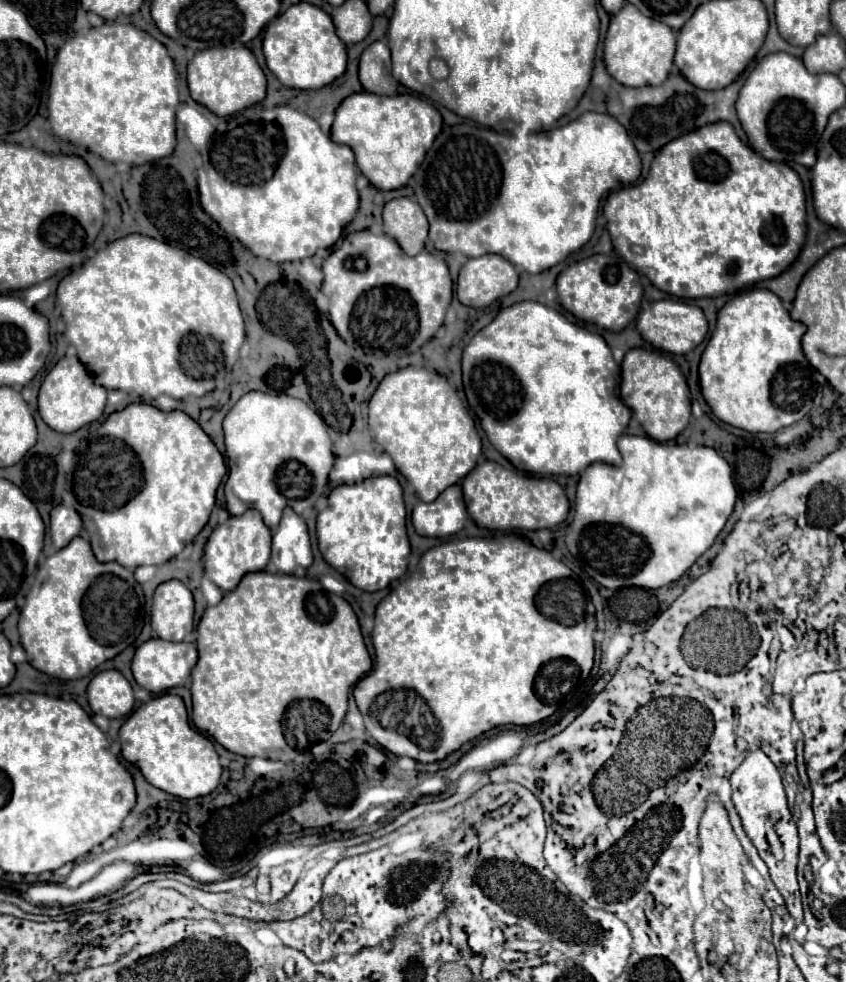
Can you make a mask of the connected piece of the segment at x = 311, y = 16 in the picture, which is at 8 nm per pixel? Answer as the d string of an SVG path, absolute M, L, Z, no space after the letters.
M311 3L291 5L267 25L263 31L263 53L271 73L293 89L321 89L341 77L347 65L345 45L337 37L331 17Z

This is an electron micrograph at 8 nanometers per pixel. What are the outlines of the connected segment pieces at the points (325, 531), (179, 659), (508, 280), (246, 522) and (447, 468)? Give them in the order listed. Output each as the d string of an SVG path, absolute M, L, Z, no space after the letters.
M381 475L369 477L357 485L341 485L333 489L327 497L327 507L317 517L317 539L323 559L363 591L385 589L391 581L403 577L411 549L405 529L405 503L399 481L391 475Z
M149 639L145 641L133 657L131 663L131 671L135 681L145 687L147 691L159 695L165 693L171 687L183 685L187 681L187 677L191 675L191 669L197 663L197 647L195 643L173 643L173 641L165 641L165 639Z
M501 255L469 259L457 279L457 297L467 307L489 307L499 297L517 289L519 275Z
M247 509L241 517L229 517L211 533L205 545L205 575L223 591L231 591L237 587L241 577L245 577L245 573L263 571L269 563L269 553L271 531L257 509Z
M423 367L399 369L379 383L369 401L369 429L425 503L435 501L445 485L455 485L457 477L463 479L481 455L475 421L457 391L445 377Z

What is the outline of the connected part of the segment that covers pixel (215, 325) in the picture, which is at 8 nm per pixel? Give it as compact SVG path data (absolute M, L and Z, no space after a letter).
M127 235L123 239L109 243L105 249L97 251L97 255L91 257L79 273L67 275L59 283L57 301L59 301L61 315L67 325L65 337L77 349L81 363L85 363L85 367L97 377L97 383L103 385L105 389L121 389L127 393L137 393L139 397L151 397L151 399L157 399L159 395L169 395L175 399L203 397L205 393L215 389L217 381L223 379L227 371L233 369L235 361L239 359L239 349L245 341L245 323L243 323L243 315L241 315L241 309L237 303L237 293L235 293L231 279L225 273L221 273L219 269L215 269L213 265L209 265L207 261L193 257L191 253L187 253L183 249L171 247L169 243L163 243L153 237L145 237L145 235Z

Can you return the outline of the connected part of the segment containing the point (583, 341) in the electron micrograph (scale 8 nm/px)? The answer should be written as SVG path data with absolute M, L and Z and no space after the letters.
M523 301L507 309L501 309L499 315L485 329L481 329L463 351L463 385L465 385L465 395L467 395L471 409L477 413L481 427L485 429L491 445L503 457L507 457L519 471L525 471L531 475L577 475L595 461L603 461L609 465L621 465L621 455L615 443L617 443L617 437L627 429L627 423L631 419L631 409L619 397L619 381L621 381L621 367L615 363L611 349L601 335L591 333L567 321L555 309L545 307L537 301Z

